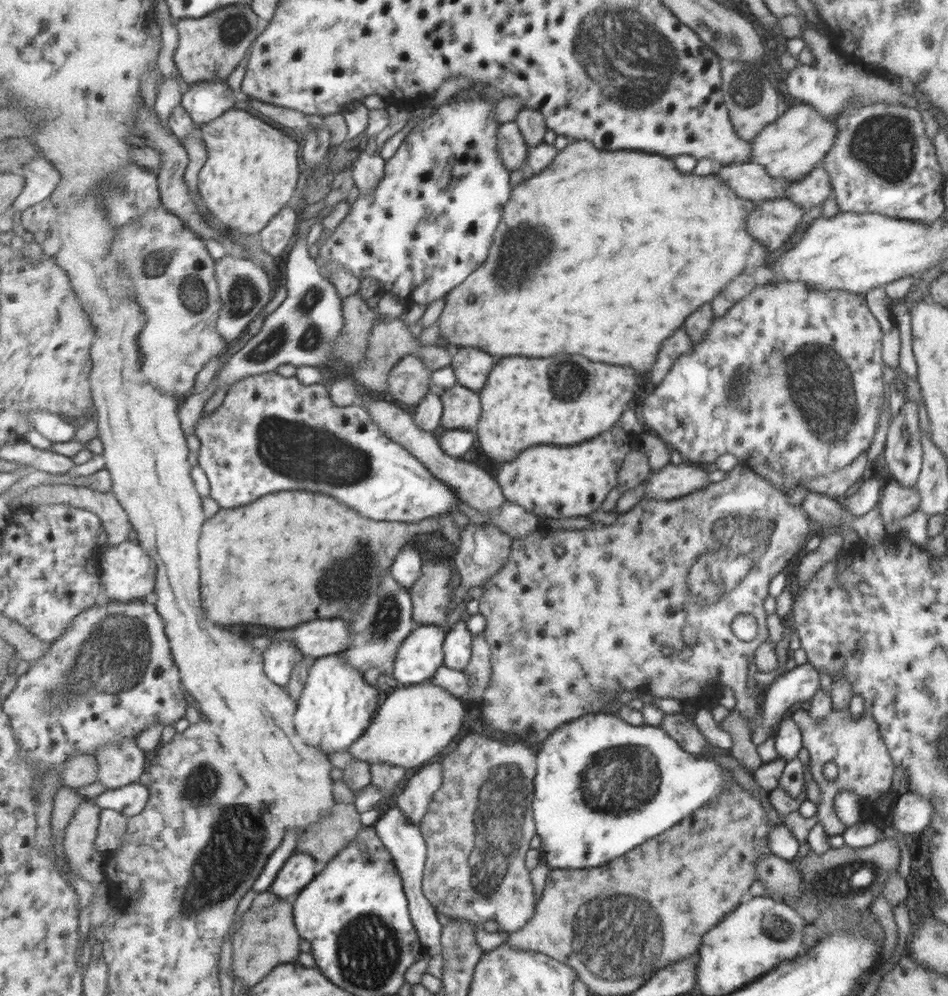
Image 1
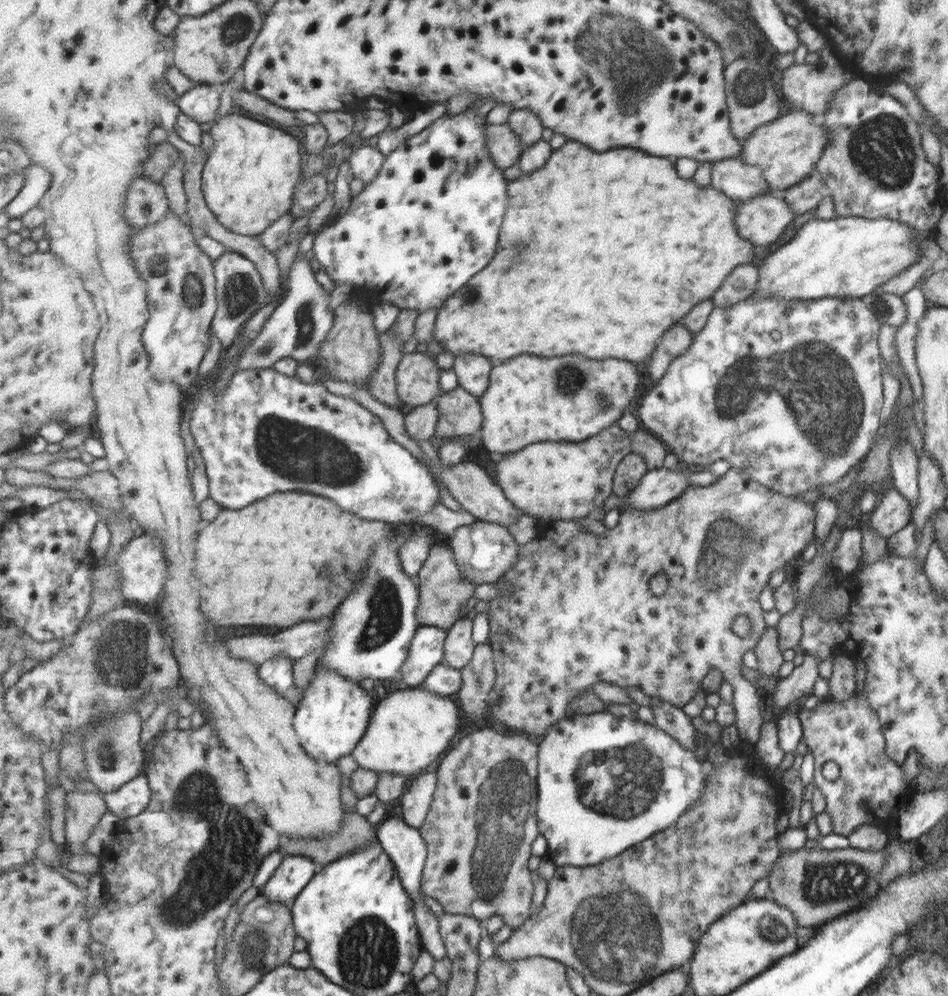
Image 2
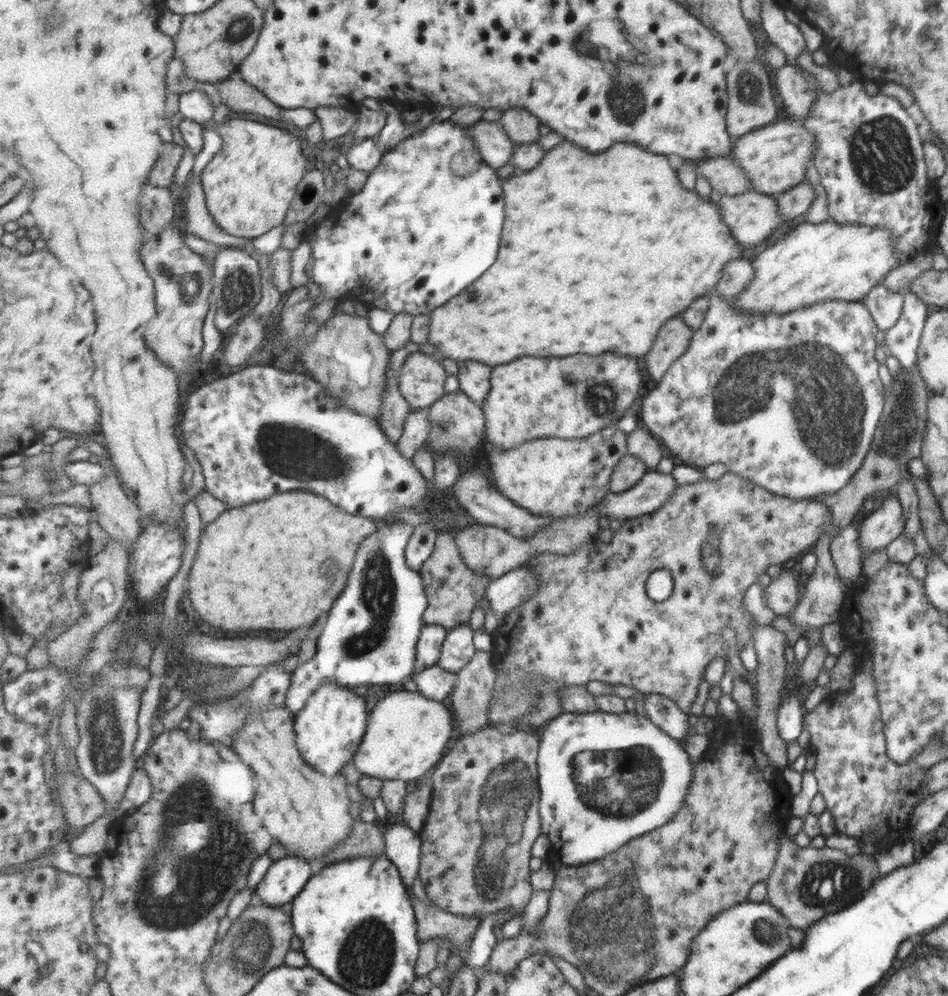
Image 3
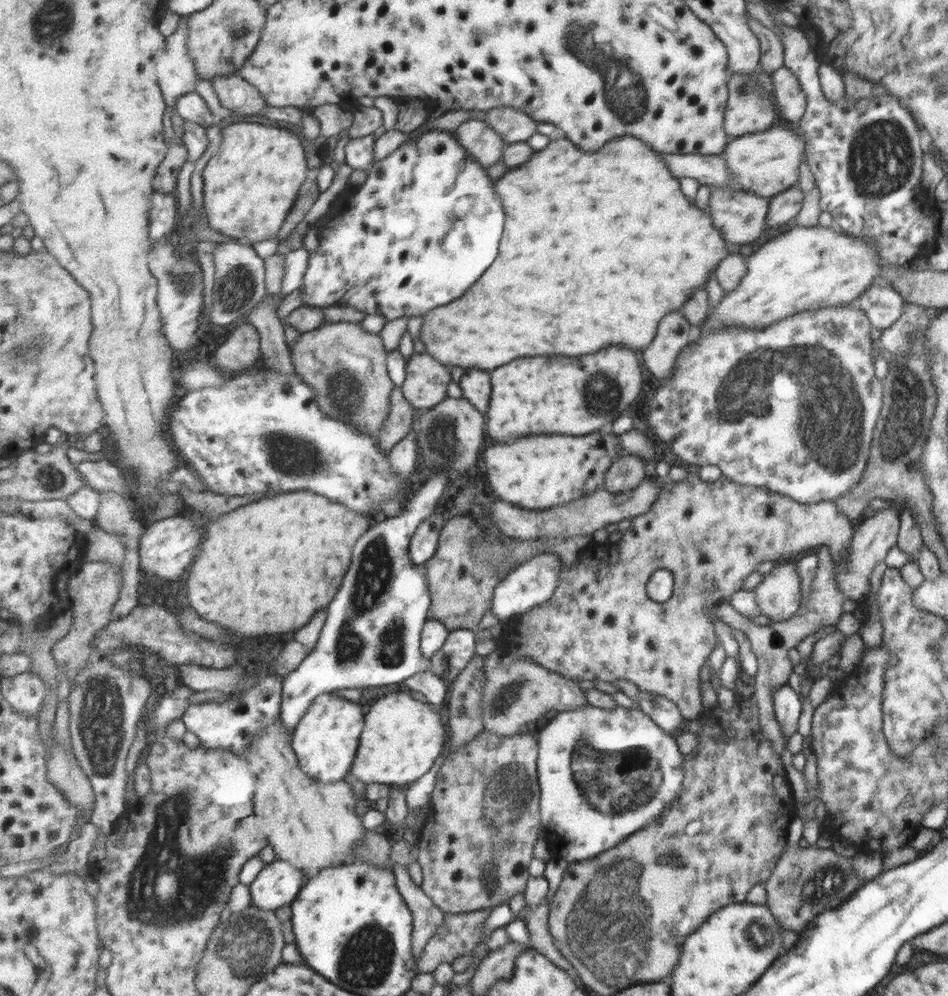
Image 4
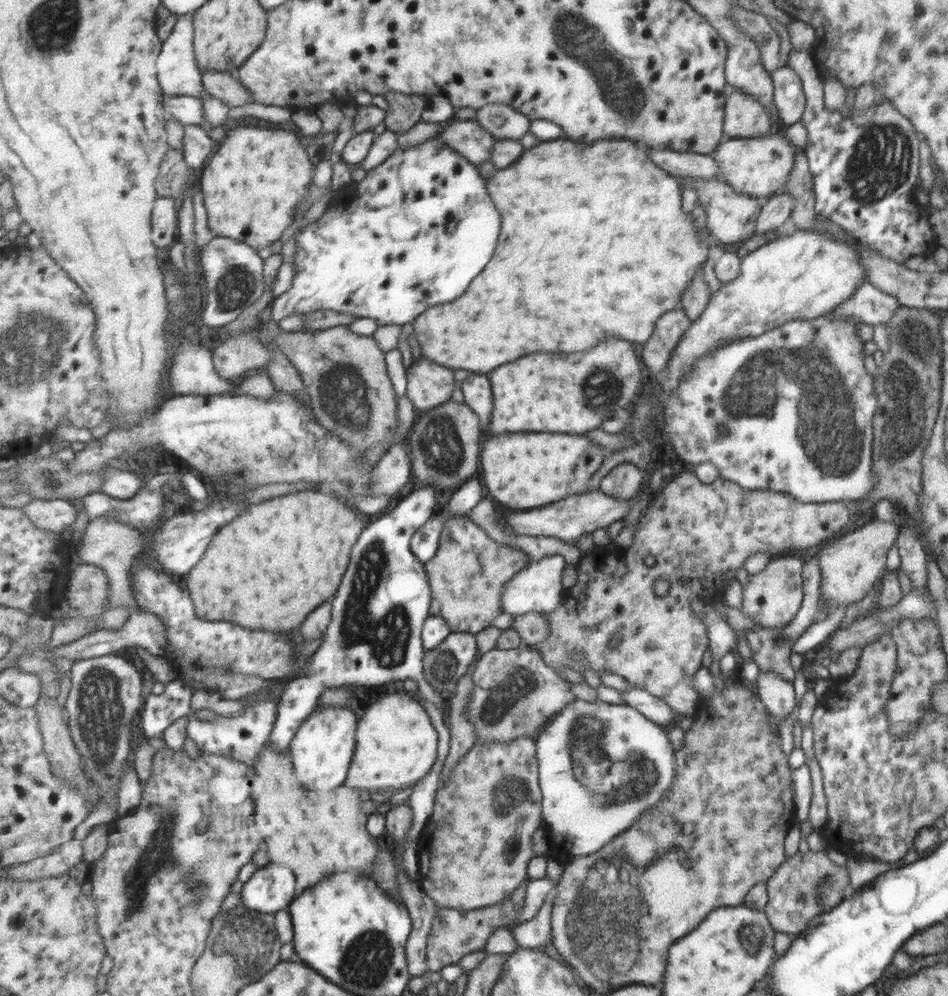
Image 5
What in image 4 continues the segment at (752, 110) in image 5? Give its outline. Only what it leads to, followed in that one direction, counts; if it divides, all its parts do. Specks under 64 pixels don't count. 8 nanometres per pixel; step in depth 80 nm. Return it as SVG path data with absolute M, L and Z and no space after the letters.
M731 76L727 82L726 133L733 138L761 132L776 122L771 93L761 90L755 78Z

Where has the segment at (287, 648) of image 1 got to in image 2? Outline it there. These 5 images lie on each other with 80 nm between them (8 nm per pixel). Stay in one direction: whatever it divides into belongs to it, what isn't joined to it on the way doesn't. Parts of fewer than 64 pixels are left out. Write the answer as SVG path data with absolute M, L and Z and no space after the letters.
M278 654L259 666L258 674L269 686L284 697L290 697L294 688L294 658Z

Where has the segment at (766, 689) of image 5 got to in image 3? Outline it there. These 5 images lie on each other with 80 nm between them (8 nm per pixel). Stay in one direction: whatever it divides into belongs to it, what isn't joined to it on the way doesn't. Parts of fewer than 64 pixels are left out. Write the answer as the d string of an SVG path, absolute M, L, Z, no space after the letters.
M793 690L783 691L781 694L776 712L776 729L785 745L793 742L801 732L801 708L793 695Z

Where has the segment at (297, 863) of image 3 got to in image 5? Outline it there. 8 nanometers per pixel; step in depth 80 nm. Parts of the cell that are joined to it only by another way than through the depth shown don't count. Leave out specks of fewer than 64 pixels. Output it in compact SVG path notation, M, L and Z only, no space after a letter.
M268 864L244 883L241 899L249 909L275 913L289 908L298 894L298 879L294 870L287 865Z

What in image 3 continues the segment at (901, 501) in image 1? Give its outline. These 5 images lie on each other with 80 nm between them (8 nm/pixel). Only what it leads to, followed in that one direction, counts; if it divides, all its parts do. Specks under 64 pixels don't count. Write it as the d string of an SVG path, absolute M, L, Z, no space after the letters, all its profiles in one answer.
M884 496L859 528L859 543L865 552L885 548L903 531L901 504L897 496Z

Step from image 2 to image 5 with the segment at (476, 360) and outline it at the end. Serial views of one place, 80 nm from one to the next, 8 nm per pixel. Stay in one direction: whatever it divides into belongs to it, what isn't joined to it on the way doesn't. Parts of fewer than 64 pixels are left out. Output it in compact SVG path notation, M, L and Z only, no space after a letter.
M472 373L465 382L460 384L464 392L466 403L480 416L482 424L489 426L492 421L494 398L492 382L487 375Z

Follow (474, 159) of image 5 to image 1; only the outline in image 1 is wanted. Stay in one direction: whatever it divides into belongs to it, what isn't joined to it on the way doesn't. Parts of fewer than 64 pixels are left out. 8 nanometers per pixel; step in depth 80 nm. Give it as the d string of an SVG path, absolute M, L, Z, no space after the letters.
M517 120L504 123L498 134L499 154L510 171L523 168L531 147L520 131Z

